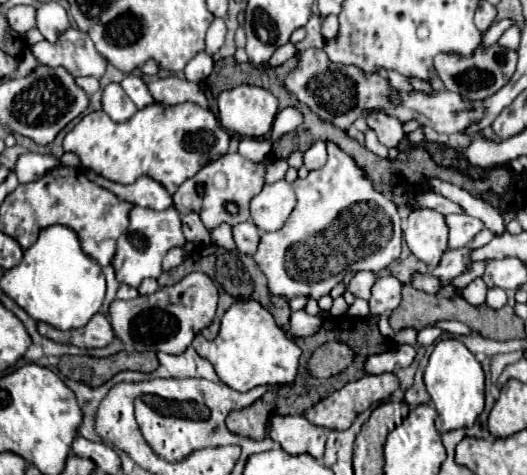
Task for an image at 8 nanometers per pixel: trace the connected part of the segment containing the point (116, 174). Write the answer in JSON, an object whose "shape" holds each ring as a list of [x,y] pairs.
{"shape":[[[152,103],[124,123],[114,123],[104,111],[86,115],[66,135],[64,151],[78,155],[84,167],[106,179],[126,185],[148,175],[174,195],[188,177],[222,157],[228,151],[228,143],[228,131],[218,123],[216,115],[208,107],[200,107],[196,103]]]}

